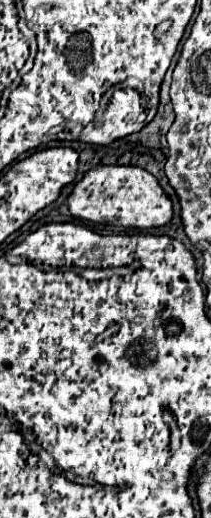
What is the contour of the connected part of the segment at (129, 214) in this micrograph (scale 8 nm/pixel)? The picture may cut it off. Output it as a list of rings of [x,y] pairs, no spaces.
[[[99,165],[91,169],[73,189],[67,199],[69,211],[73,217],[103,223],[103,225],[121,225],[135,229],[161,227],[171,221],[173,207],[171,199],[159,187],[157,179],[141,167],[117,167],[117,165]]]

